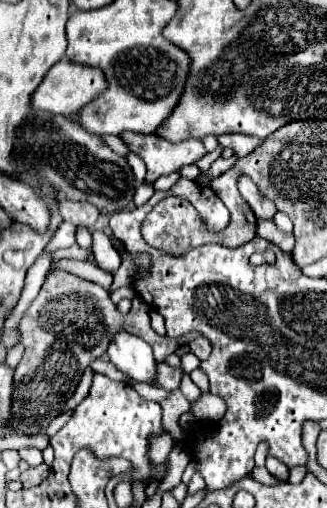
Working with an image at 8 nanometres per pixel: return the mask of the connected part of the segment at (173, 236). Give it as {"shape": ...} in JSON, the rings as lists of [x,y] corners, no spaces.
{"shape":[[[168,196],[155,206],[155,209],[143,221],[141,233],[151,247],[155,247],[155,249],[159,247],[161,251],[165,251],[173,257],[179,257],[183,253],[187,253],[189,249],[199,247],[203,243],[223,243],[223,245],[229,245],[229,247],[239,247],[239,245],[249,241],[249,237],[245,237],[245,233],[235,233],[231,225],[225,231],[219,231],[219,233],[207,231],[193,205],[177,196]]]}

